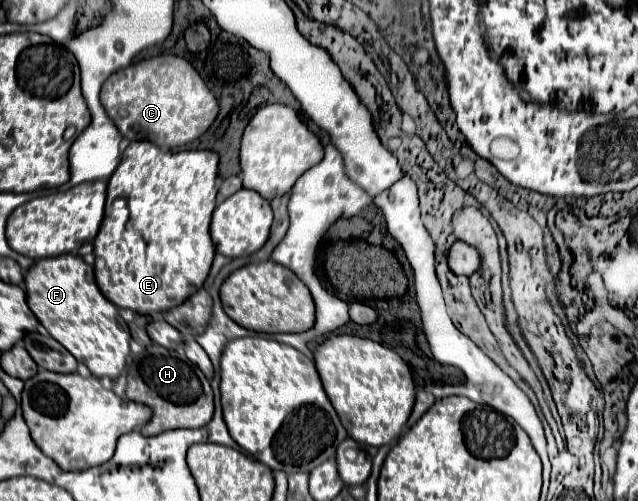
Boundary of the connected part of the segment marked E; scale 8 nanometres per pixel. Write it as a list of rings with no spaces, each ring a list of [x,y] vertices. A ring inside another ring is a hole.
[[[146,140],[128,144],[120,166],[108,180],[106,214],[94,240],[96,282],[110,302],[138,314],[154,314],[178,306],[202,288],[216,252],[208,230],[212,210],[216,208],[216,174],[218,154],[212,150],[162,152]]]

